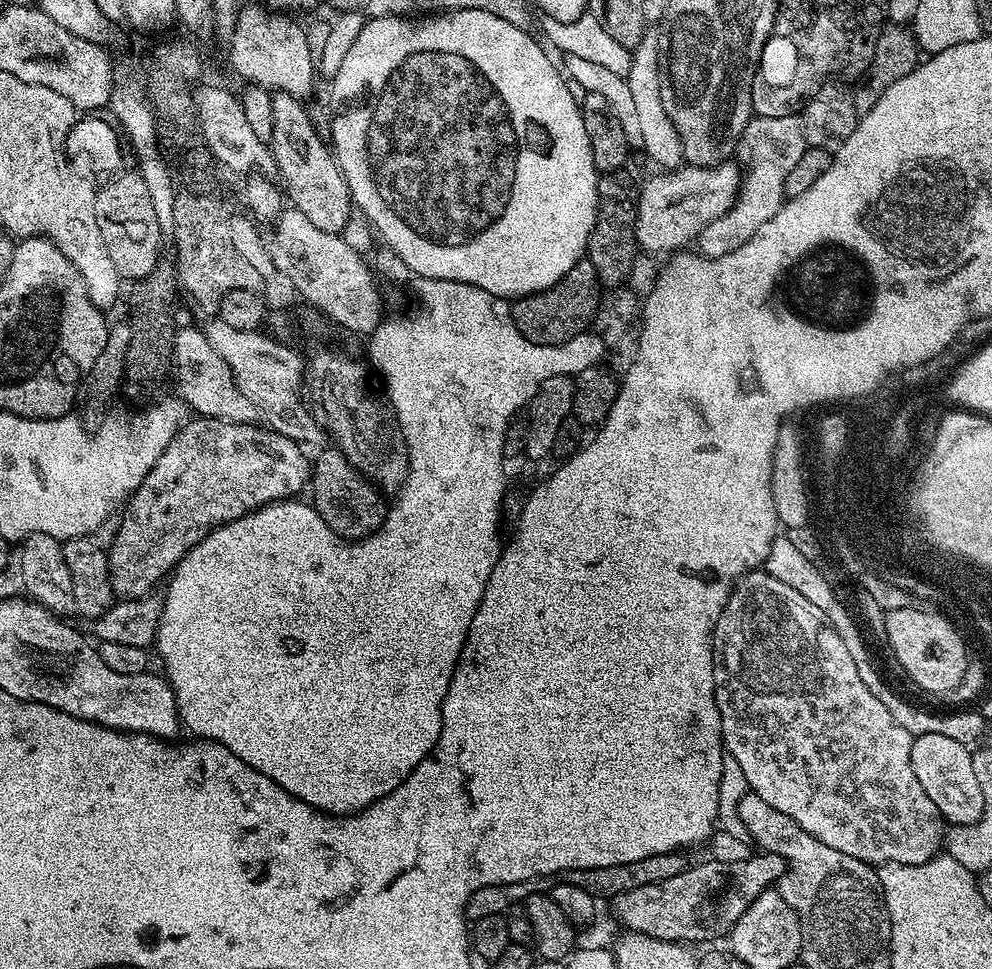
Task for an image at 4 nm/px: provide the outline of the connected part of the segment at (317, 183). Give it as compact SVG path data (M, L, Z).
M284 92L273 95L274 134L270 147L272 156L276 159L275 171L280 172L284 179L283 187L286 189L287 199L288 196L292 199L289 200L291 207L306 214L306 218L310 218L311 223L318 226L318 230L339 235L345 231L343 228L347 226L352 212L354 216L352 195L346 178L340 173L333 149L326 143L325 137L324 140L320 137L307 110L300 104L303 103L297 97L288 96Z

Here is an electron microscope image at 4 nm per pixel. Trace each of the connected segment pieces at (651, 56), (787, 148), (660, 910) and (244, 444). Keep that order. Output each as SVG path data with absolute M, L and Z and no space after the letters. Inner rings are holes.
M646 32L643 38L633 49L631 68L627 74L627 82L630 86L630 94L633 95L637 106L637 115L641 121L643 143L642 148L647 154L666 170L679 167L683 163L681 139L678 138L677 128L670 122L665 107L662 106L660 84L660 44L659 35L654 32Z
M797 115L782 118L766 118L754 116L744 127L737 144L737 157L745 162L748 175L743 175L735 204L730 211L708 224L695 237L701 256L725 256L738 250L740 241L736 240L736 228L757 228L760 230L778 212L784 203L785 180L794 169L808 147L804 137L804 128Z
M761 851L759 855L752 856L749 860L732 860L729 864L723 864L720 860L708 860L705 864L693 863L682 874L674 874L674 878L666 878L650 886L638 886L638 890L626 890L626 894L611 897L612 912L621 924L621 929L653 936L659 940L692 942L688 940L708 940L711 936L727 937L750 905L762 893L779 885L786 871L784 859L778 854Z
M192 418L181 427L173 438L166 450L162 450L162 458L158 458L158 462L154 462L154 466L150 470L150 474L146 474L146 478L142 478L142 482L137 486L135 492L128 497L126 507L123 509L124 517L120 520L120 525L116 528L116 537L112 540L112 548L107 549L108 554L108 572L110 574L110 582L112 583L113 597L120 600L140 600L144 596L149 595L153 591L152 587L163 581L165 577L171 573L172 569L180 563L180 560L188 551L192 549L199 540L203 540L205 535L212 531L213 528L219 528L221 524L229 524L232 520L242 518L247 512L264 507L266 504L272 504L276 500L286 500L305 491L306 485L310 480L310 460L304 457L305 449L299 443L284 437L280 433L273 432L267 426L259 426L255 423L251 424L235 424L229 420L209 420L207 418Z

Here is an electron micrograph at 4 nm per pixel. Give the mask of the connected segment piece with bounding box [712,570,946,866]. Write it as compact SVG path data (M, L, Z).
M748 572L735 581L726 606L714 626L712 661L716 679L716 705L720 711L720 733L724 736L724 747L742 766L751 795L762 798L762 802L774 806L774 810L798 822L798 826L818 838L818 842L834 846L834 850L842 850L842 854L850 854L850 858L858 858L873 866L921 864L941 855L945 847L946 821L934 806L934 802L930 802L926 790L922 790L918 778L914 778L914 766L910 766L910 750L914 737L902 730L902 726L894 722L890 710L886 710L886 706L882 706L882 702L878 702L878 698L874 698L870 690L866 690L866 682L862 682L861 676L858 675L858 666L854 666L850 650L846 650L842 638L838 638L838 634L824 617L824 612L818 610L814 602L802 598L798 590L786 586L786 582L779 581L769 572Z

